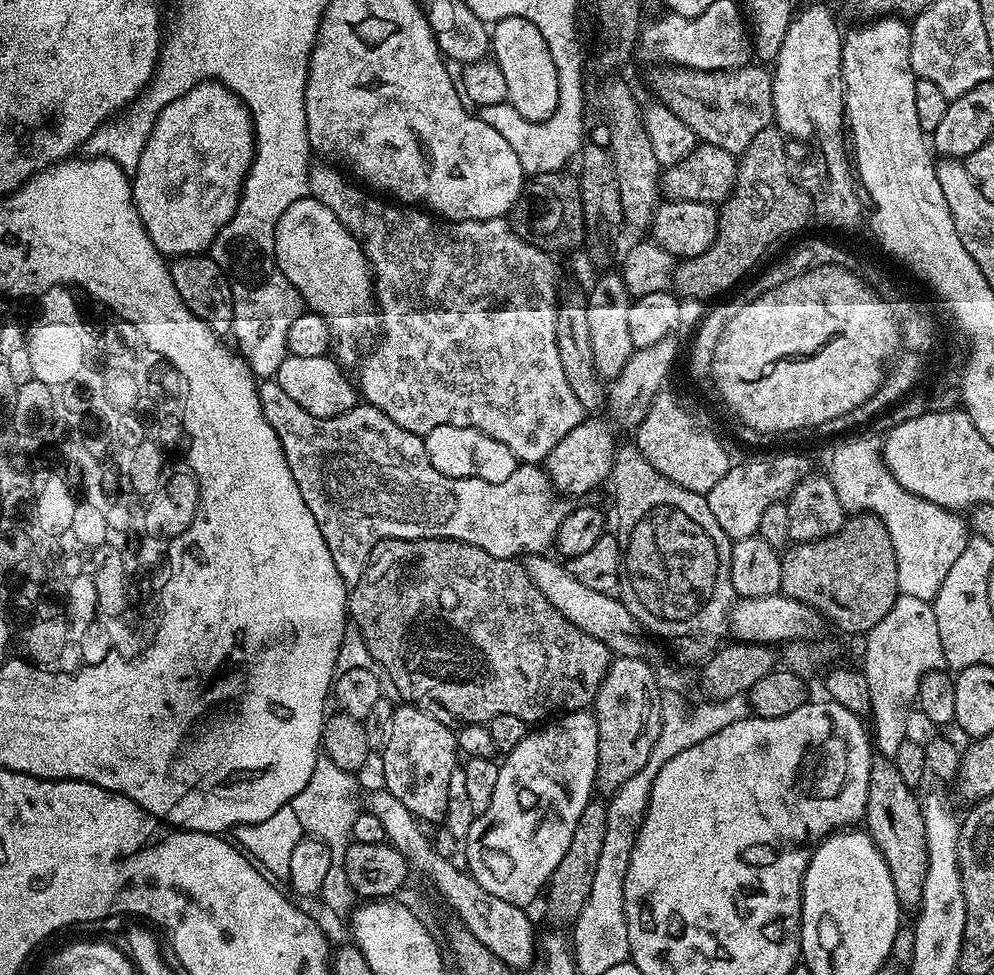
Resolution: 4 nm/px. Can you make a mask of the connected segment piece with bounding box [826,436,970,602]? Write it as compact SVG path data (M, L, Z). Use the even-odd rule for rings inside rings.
M864 436L844 440L833 450L826 476L832 481L834 492L845 513L871 512L886 526L890 542L894 542L900 592L905 596L932 601L950 566L954 566L962 550L966 550L970 528L965 517L926 498L910 494L910 490L903 488L889 474L881 445Z

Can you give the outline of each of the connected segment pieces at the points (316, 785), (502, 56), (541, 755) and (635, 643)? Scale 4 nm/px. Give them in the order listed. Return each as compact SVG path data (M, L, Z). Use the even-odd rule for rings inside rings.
M321 755L314 766L314 774L310 774L310 782L302 786L290 805L294 814L298 814L301 829L309 837L321 840L336 862L343 861L352 840L354 818L362 811L362 792L360 796L356 779L353 773L342 770L342 766L336 766L328 756Z
M524 18L497 20L490 32L490 52L506 81L511 111L526 121L545 121L557 108L558 78L557 68L538 28Z
M581 710L579 712L564 712L556 719L560 718L561 720L556 720L553 724L545 723L543 726L533 727L528 735L522 738L522 742L518 742L518 746L514 746L514 750L506 753L498 770L498 782L494 785L494 798L490 798L490 806L486 806L486 810L477 815L474 826L470 826L468 839L463 841L468 859L467 871L471 872L472 877L478 882L478 886L482 886L482 890L490 890L490 894L494 894L494 898L502 898L502 902L528 906L528 903L535 898L538 892L545 891L554 870L558 870L558 862L562 862L562 857L565 856L566 850L570 846L570 837L574 835L574 826L578 826L578 818L582 818L582 810L586 810L588 801L594 796L596 771L598 770L598 722L595 715L591 711Z
M528 554L522 560L525 570L538 586L538 590L546 594L550 606L554 606L554 610L558 610L571 624L578 626L578 630L605 644L616 656L640 656L641 633L638 631L637 617L631 616L627 606L616 600L615 595L598 594L598 590L582 586L582 582L570 575L567 567L559 559L551 560L550 557L548 554Z

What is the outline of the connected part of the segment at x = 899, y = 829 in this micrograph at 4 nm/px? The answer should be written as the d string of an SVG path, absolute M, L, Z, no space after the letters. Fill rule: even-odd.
M873 755L864 826L878 846L883 860L887 862L887 868L894 881L895 893L900 893L900 884L908 880L908 884L916 884L916 898L920 902L927 871L927 850L921 803L914 795L915 791L903 782L891 757ZM888 840L896 841L891 844Z

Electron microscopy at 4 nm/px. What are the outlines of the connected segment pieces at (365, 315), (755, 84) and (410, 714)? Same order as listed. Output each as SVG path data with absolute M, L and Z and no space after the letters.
M305 198L293 204L283 205L276 223L276 233L272 235L272 254L276 267L288 279L288 285L296 291L303 307L307 311L315 312L328 323L328 333L332 335L335 359L341 365L352 363L355 365L362 356L360 343L371 332L375 333L378 328L378 316L374 311L372 270L364 256L364 249L360 247L360 241L354 239L350 230L344 228L340 219L321 200Z
M660 66L652 76L652 92L659 103L678 114L697 141L713 144L733 154L743 154L754 134L766 130L774 120L772 72L767 67L745 66L730 72L701 72L694 68Z
M404 702L392 713L392 725L382 755L384 755L383 787L387 792L394 794L394 798L398 798L398 802L402 802L402 806L406 806L406 810L410 810L417 820L443 821L446 814L446 798L450 794L450 774L454 774L454 770L458 767L456 732L449 725L438 722L438 718L417 708L416 705Z

